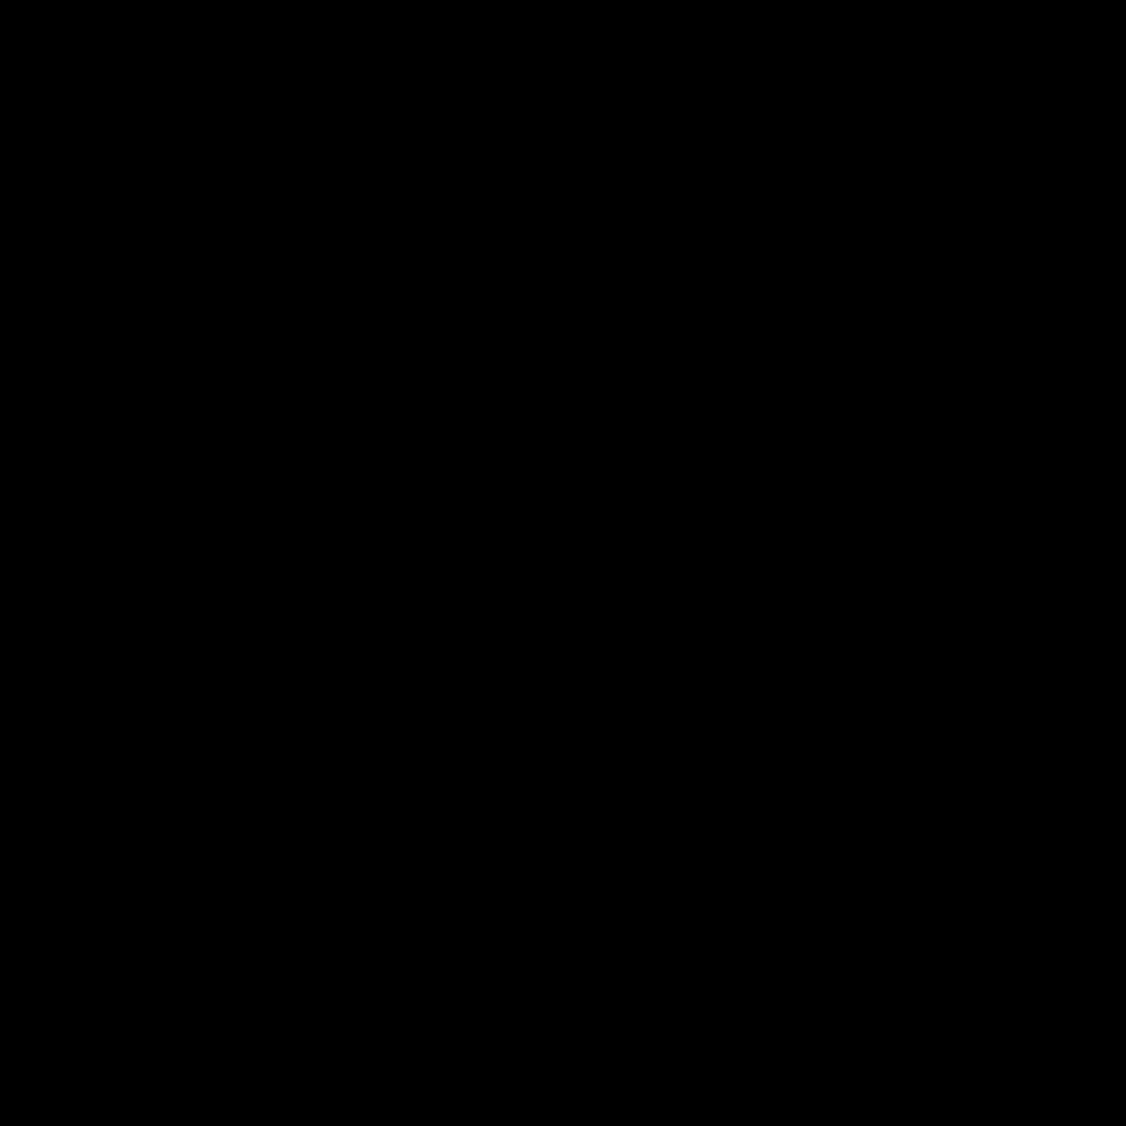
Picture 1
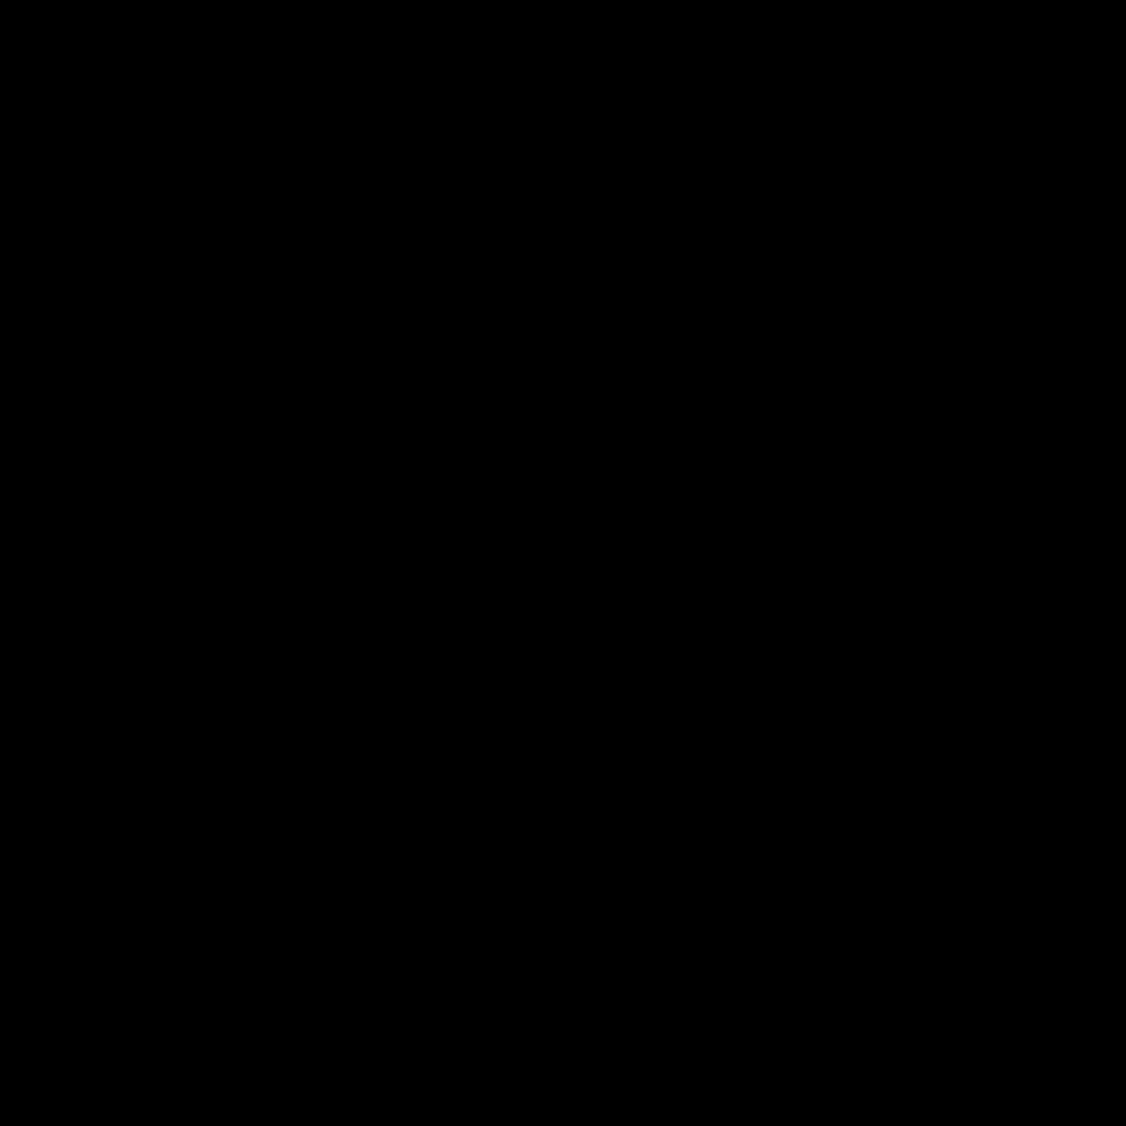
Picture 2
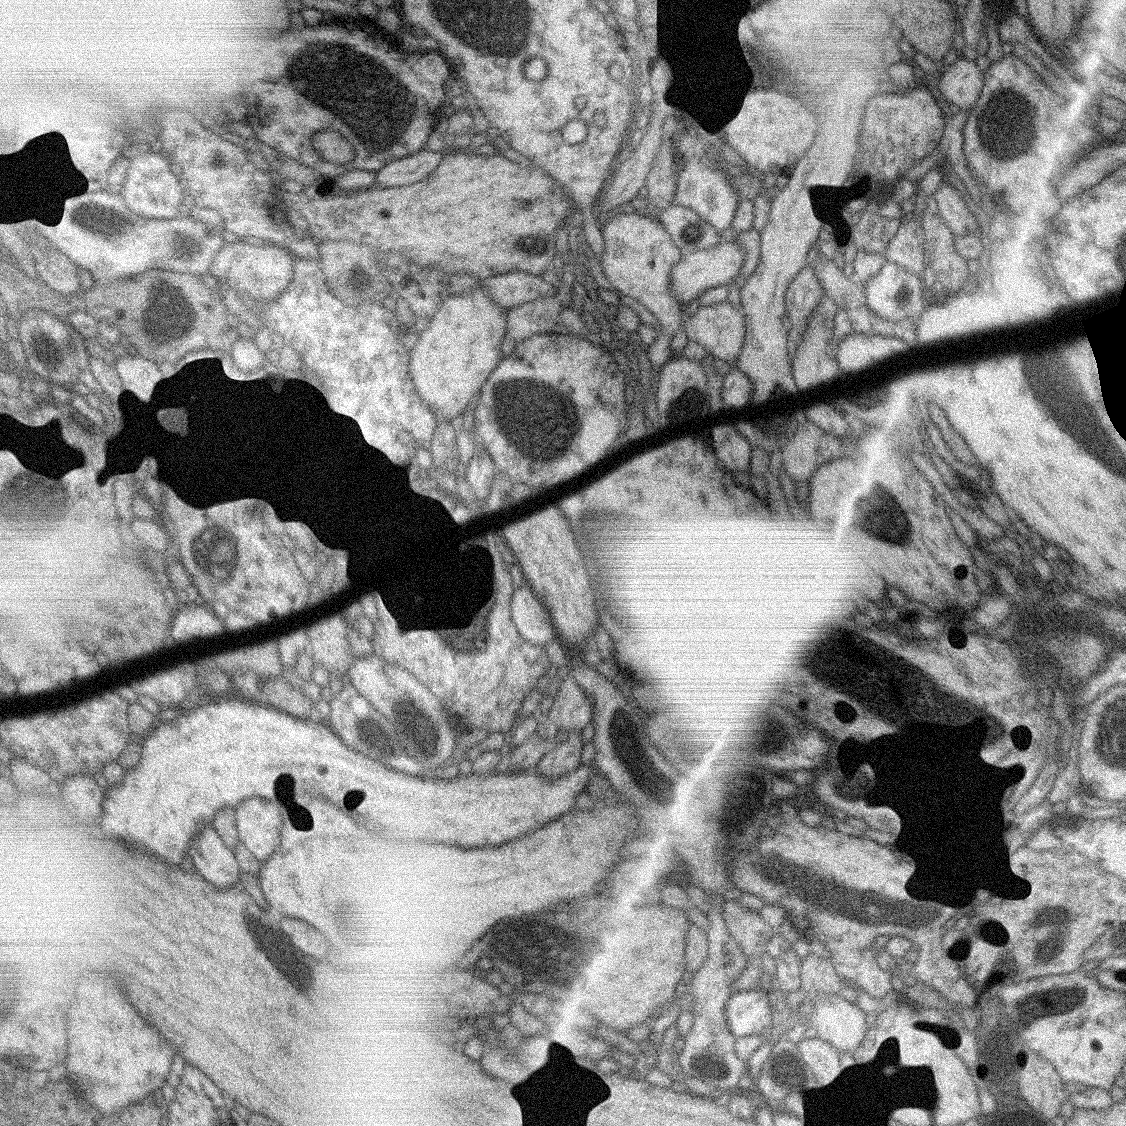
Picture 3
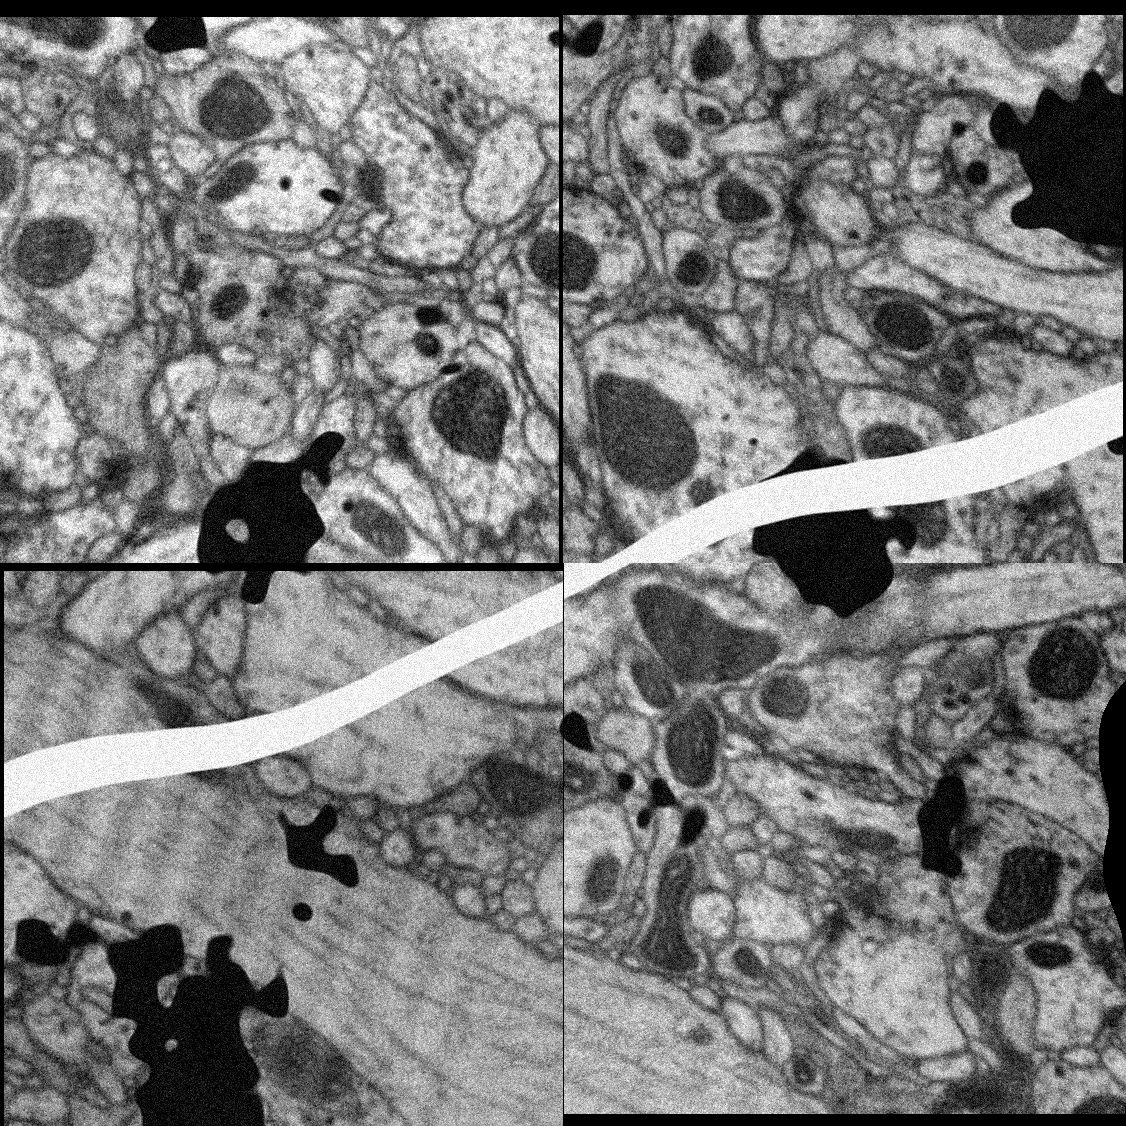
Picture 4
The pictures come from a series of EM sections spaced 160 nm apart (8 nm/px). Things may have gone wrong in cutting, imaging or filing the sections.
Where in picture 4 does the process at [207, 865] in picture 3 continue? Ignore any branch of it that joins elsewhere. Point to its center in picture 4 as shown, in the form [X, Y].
[167, 645]

